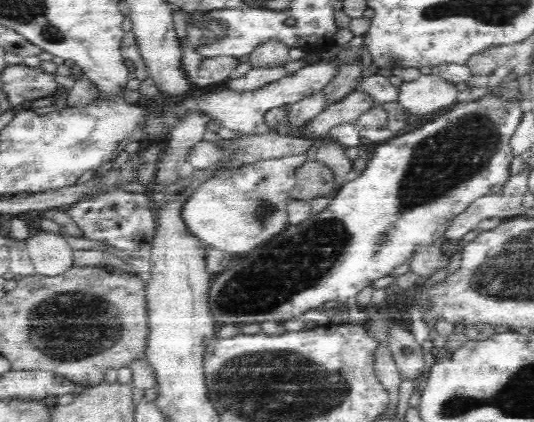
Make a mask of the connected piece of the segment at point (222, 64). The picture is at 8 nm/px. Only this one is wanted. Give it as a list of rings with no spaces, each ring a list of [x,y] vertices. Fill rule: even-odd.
[[[215,56],[205,58],[199,64],[198,75],[191,79],[196,88],[210,88],[223,85],[230,74],[238,68],[241,59],[238,56]]]

